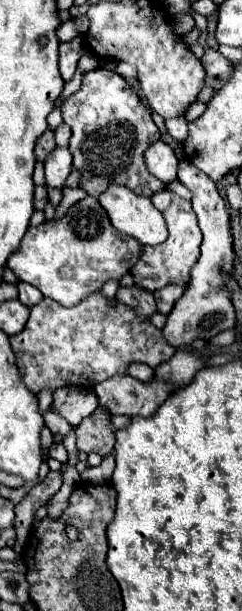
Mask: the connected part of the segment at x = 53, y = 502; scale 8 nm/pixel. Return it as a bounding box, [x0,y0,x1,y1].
[48,496,67,518]

